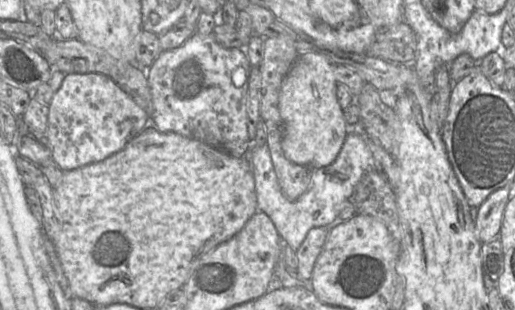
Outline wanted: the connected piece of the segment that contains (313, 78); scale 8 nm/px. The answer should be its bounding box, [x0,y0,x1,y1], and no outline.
[279,51,348,169]

